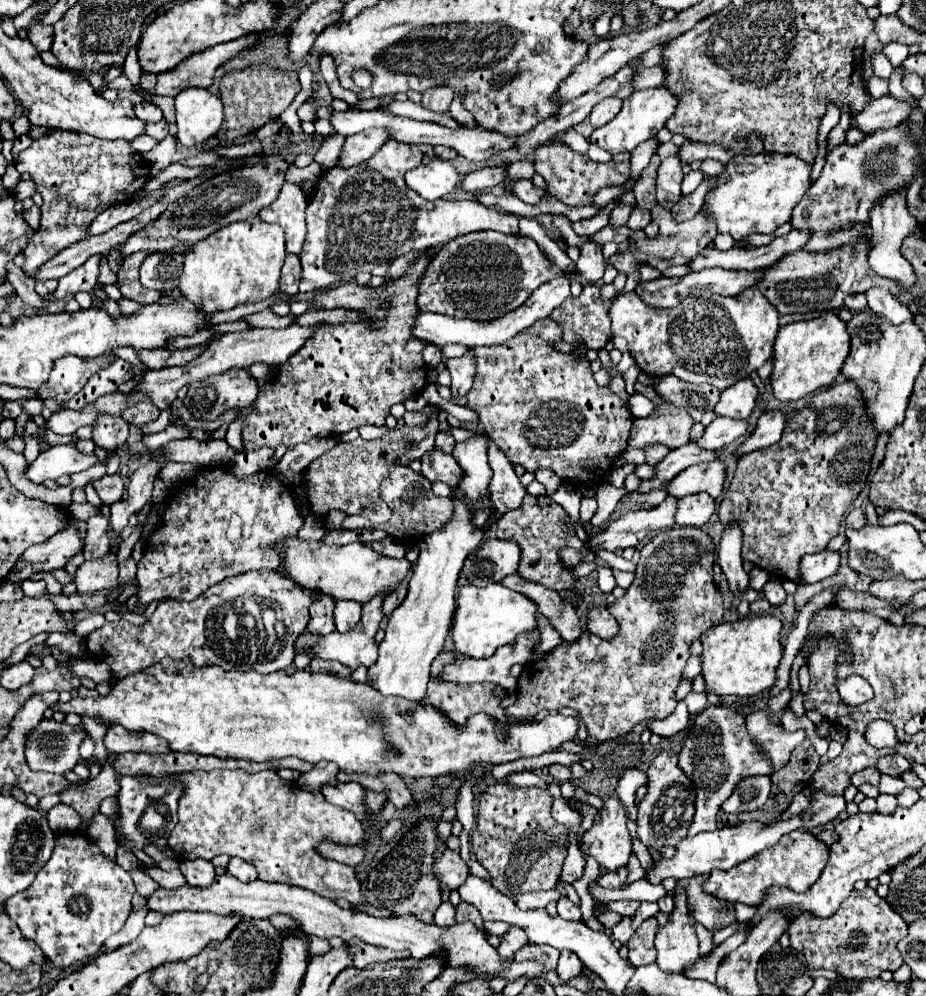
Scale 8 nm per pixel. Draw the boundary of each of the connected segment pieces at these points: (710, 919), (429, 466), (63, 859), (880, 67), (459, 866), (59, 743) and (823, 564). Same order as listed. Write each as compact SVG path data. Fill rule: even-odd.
M694 876L692 880L680 880L676 888L686 888L688 892L688 908L692 918L708 928L710 932L716 932L724 926L736 924L736 914L734 914L734 904L716 900L714 896L708 896L702 890L702 884L708 876Z
M438 448L426 452L422 458L422 474L430 480L430 482L446 482L452 490L458 488L464 472L462 468L456 464L452 454L446 454Z
M74 832L74 834L58 834L56 836L56 846L52 852L52 858L48 864L36 874L36 880L32 886L8 900L4 910L8 916L16 922L16 926L22 930L22 934L30 940L34 940L48 962L52 962L56 968L64 970L72 966L74 962L80 962L84 958L94 956L106 938L114 936L130 916L132 908L132 894L134 894L134 882L130 878L130 872L120 868L116 862L108 860L96 842L88 838L86 834Z
M882 52L880 54L872 54L870 60L872 60L872 70L874 70L874 74L878 78L888 78L892 74L894 66L888 62L888 58Z
M446 848L444 854L434 862L432 872L450 890L458 890L460 884L464 884L464 880L470 874L466 862L460 858L460 850L450 850L450 848Z
M42 720L28 740L30 770L64 774L80 762L78 746L84 740L84 730L62 728L54 720ZM54 726L54 728L50 728Z
M820 552L812 556L804 556L800 562L800 582L802 584L814 584L820 582L832 574L836 574L840 566L840 554L838 552Z

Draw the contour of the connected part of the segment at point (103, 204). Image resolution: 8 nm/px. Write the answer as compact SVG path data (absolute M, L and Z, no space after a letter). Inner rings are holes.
M50 130L34 140L32 146L20 154L16 170L30 174L44 200L40 208L40 228L24 250L24 272L32 272L32 266L40 266L48 260L48 232L86 232L102 210L132 200L150 176L148 162L130 148L128 140L98 140L88 134L64 130Z

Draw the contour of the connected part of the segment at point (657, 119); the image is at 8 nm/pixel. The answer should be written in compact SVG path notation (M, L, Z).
M664 86L658 88L644 88L644 90L636 90L628 100L624 100L622 110L618 112L618 116L608 122L604 128L596 128L590 142L598 144L600 148L608 150L610 154L618 154L618 152L632 152L640 142L652 138L658 134L658 130L664 128L666 120L676 112L678 106L678 96Z

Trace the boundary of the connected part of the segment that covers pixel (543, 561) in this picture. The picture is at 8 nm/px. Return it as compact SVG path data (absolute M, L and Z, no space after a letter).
M524 496L524 502L520 508L506 512L500 520L498 520L498 532L496 536L500 540L516 540L522 548L522 558L520 558L520 568L518 574L524 576L530 582L538 582L550 590L566 590L570 586L576 584L576 578L572 576L572 570L566 570L560 564L558 558L558 550L564 546L576 548L582 552L584 562L594 562L594 554L588 554L586 546L582 544L582 540L576 536L574 532L574 524L570 524L568 514L564 512L564 508L556 502L552 502L548 496Z

